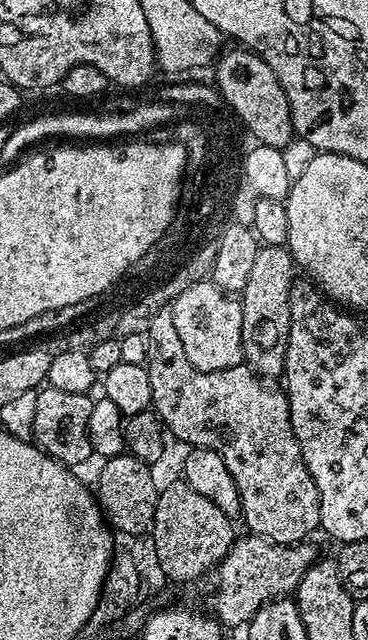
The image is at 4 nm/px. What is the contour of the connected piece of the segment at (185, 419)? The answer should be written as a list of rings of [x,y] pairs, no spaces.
[[[171,309],[158,311],[152,315],[146,332],[148,336],[148,362],[146,364],[150,373],[150,389],[152,390],[152,406],[151,410],[155,411],[163,421],[167,434],[172,435],[182,442],[188,443],[189,448],[209,447],[218,453],[218,457],[222,457],[222,461],[226,461],[226,469],[230,469],[230,477],[234,477],[234,485],[238,489],[238,497],[240,498],[240,515],[244,523],[248,526],[247,530],[254,535],[261,535],[264,539],[271,539],[273,543],[302,543],[309,538],[308,534],[314,532],[320,525],[320,498],[318,497],[318,489],[314,485],[314,477],[310,477],[310,473],[304,464],[304,458],[300,452],[298,441],[294,437],[294,429],[290,421],[290,409],[288,408],[288,396],[283,386],[277,385],[275,382],[269,381],[256,374],[247,363],[241,361],[238,365],[234,365],[230,369],[222,369],[221,371],[200,371],[196,367],[190,365],[190,361],[186,357],[186,349],[182,349],[182,340],[178,338],[178,329],[174,329],[174,313]]]

